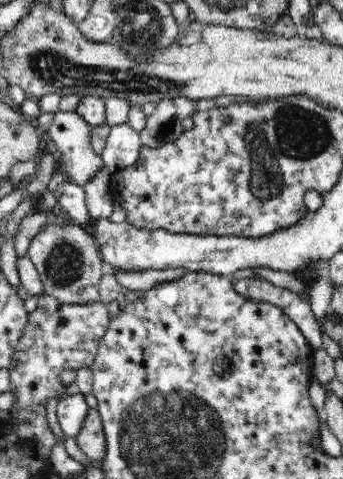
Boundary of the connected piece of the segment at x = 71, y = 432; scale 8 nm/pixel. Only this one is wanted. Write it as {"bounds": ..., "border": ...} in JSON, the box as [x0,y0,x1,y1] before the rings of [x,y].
{"bounds":[56,392,88,441],"border":[[[79,392],[72,396],[64,396],[58,400],[56,413],[59,425],[67,437],[73,437],[76,441],[77,434],[88,414],[88,403],[84,394]]]}

